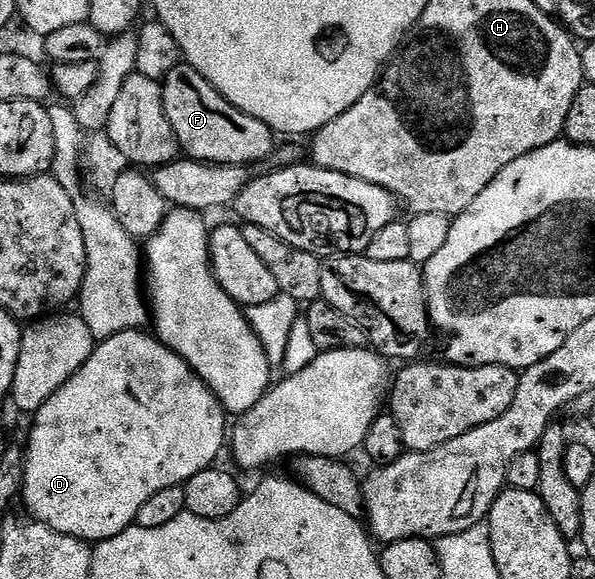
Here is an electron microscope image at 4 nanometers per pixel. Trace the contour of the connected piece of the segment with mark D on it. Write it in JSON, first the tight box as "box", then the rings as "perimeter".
{"box":[21,330,227,545],"perimeter":[[[144,330],[124,331],[110,339],[102,339],[93,348],[93,352],[86,359],[86,363],[62,385],[49,400],[32,416],[33,428],[29,431],[29,447],[25,453],[25,480],[21,486],[21,499],[30,511],[32,518],[38,523],[47,525],[64,535],[70,535],[90,545],[96,545],[126,531],[137,522],[139,508],[143,506],[155,493],[162,489],[180,487],[195,473],[203,473],[214,466],[213,463],[221,455],[221,450],[227,447],[227,412],[221,407],[215,393],[189,367],[188,361],[177,355],[171,348],[166,347],[159,338],[152,334],[144,335]]]}

